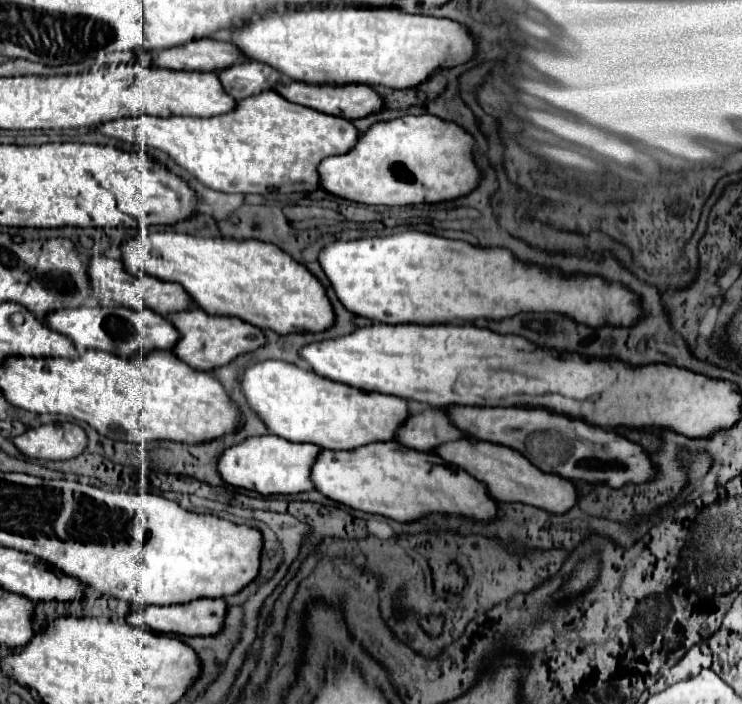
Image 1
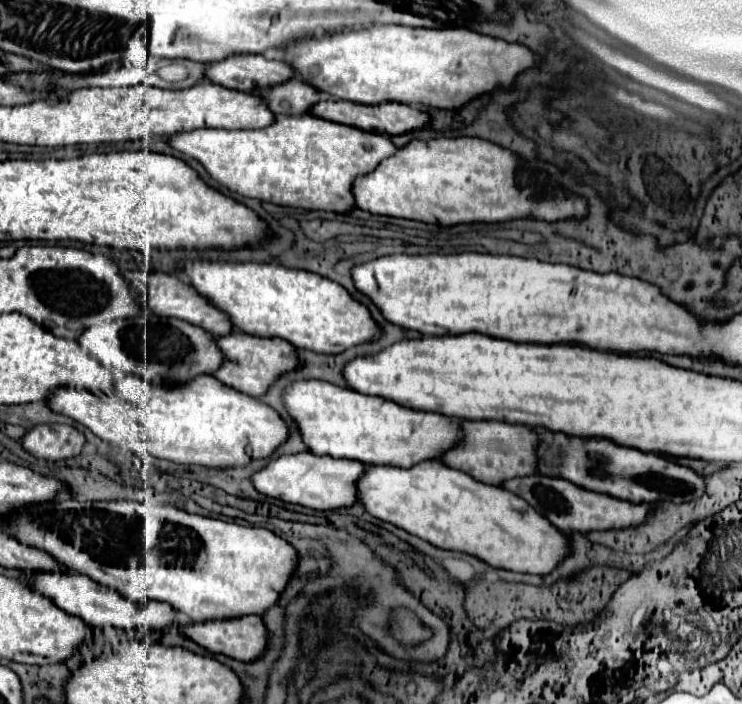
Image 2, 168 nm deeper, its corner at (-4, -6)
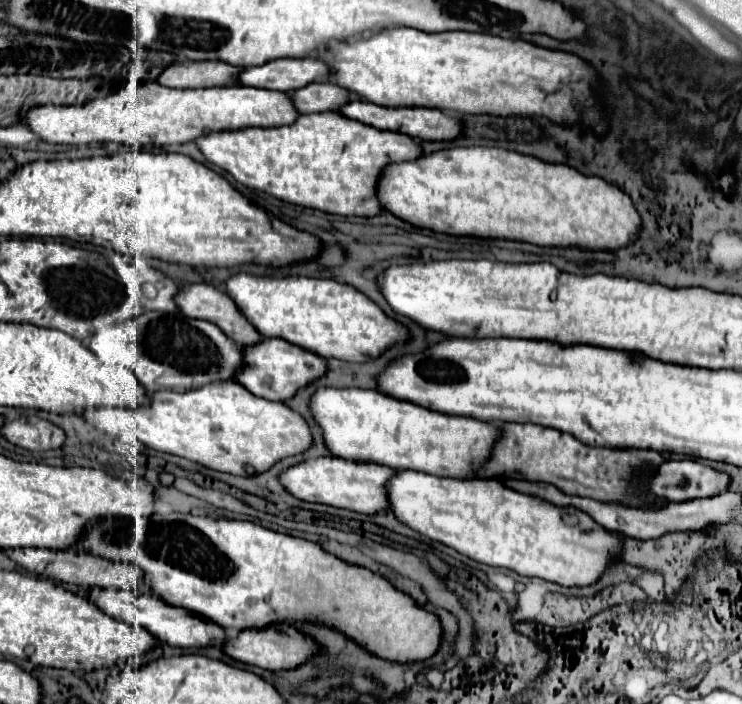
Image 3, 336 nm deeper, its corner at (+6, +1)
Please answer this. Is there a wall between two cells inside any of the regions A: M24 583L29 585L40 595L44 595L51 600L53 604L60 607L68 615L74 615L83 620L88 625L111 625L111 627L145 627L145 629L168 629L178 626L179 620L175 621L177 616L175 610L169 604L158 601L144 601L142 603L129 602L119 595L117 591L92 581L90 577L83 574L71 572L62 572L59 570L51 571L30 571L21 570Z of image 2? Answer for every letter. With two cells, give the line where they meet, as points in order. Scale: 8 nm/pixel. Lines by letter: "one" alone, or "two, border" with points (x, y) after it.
A: one

